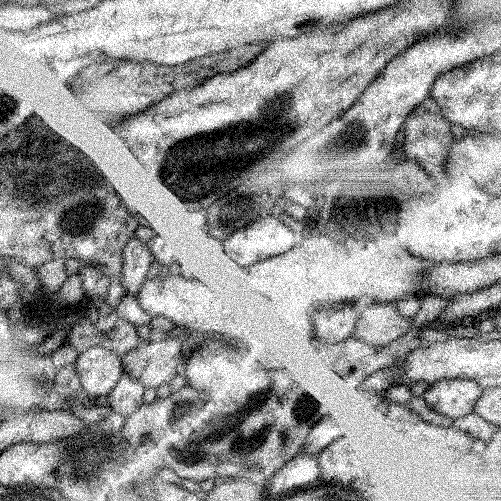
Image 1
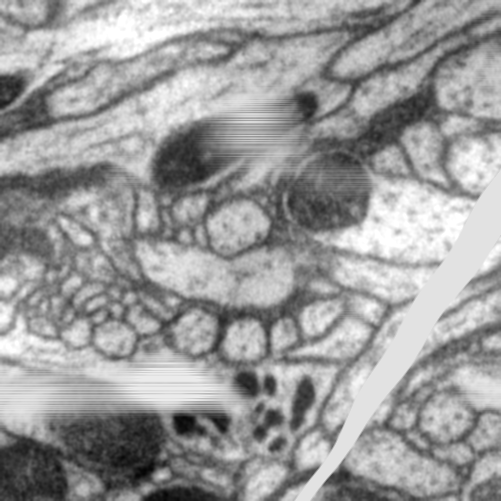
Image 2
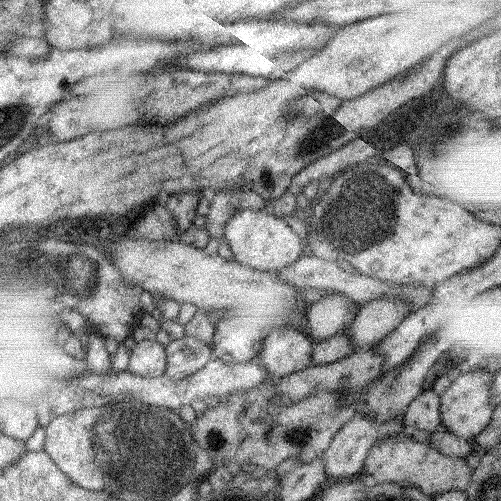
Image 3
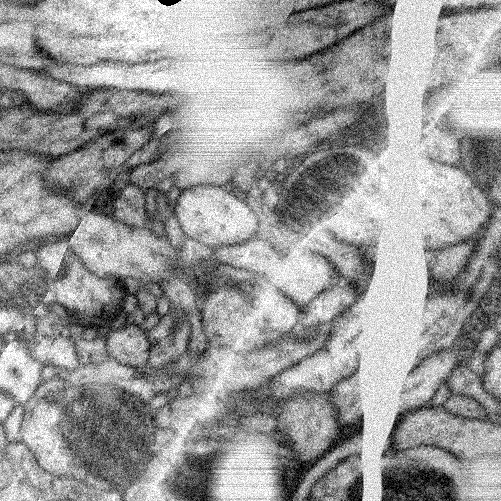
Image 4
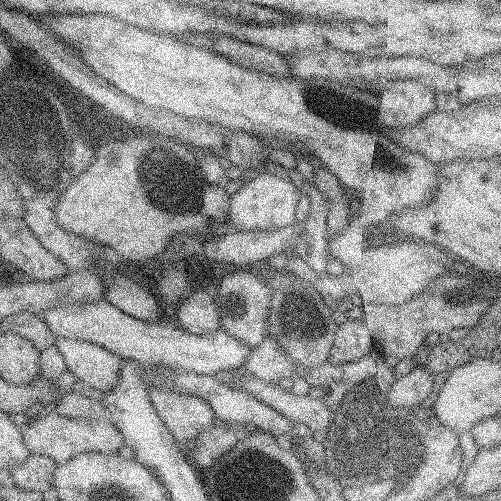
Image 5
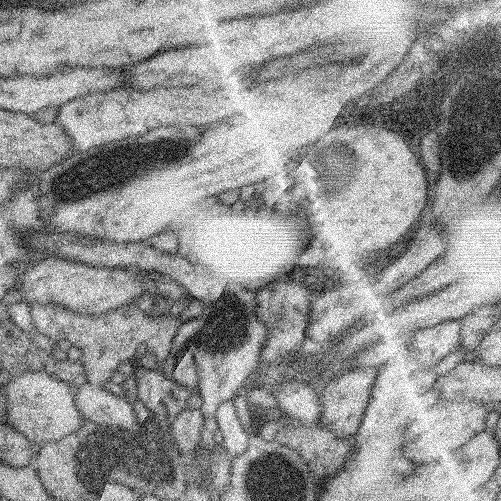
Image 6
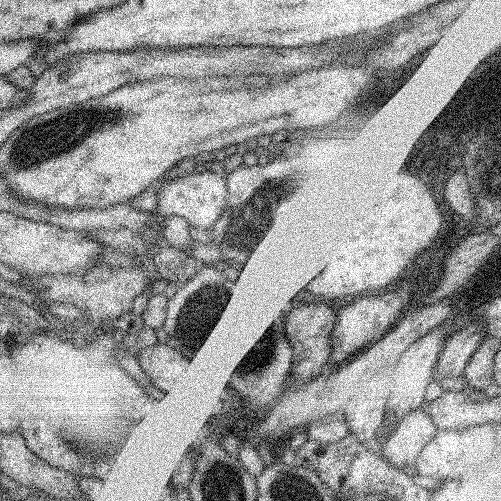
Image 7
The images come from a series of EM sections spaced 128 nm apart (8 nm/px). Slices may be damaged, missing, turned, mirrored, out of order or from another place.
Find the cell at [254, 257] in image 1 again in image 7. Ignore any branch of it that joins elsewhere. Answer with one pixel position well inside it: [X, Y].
[201, 200]

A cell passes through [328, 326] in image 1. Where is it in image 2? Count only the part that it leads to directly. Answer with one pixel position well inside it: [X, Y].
[315, 320]

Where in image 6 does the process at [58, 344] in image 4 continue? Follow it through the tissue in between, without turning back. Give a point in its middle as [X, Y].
[101, 407]

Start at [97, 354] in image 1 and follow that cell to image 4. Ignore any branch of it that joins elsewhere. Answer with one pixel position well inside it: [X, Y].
[131, 346]

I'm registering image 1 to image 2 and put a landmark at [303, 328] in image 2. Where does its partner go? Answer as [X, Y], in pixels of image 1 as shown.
[334, 323]

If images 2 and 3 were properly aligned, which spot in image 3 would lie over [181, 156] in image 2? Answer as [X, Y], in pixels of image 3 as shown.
[212, 177]

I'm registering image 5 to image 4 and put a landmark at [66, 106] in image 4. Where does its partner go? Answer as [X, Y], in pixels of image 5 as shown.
[390, 103]

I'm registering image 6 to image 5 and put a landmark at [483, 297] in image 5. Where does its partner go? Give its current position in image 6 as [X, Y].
[14, 307]

